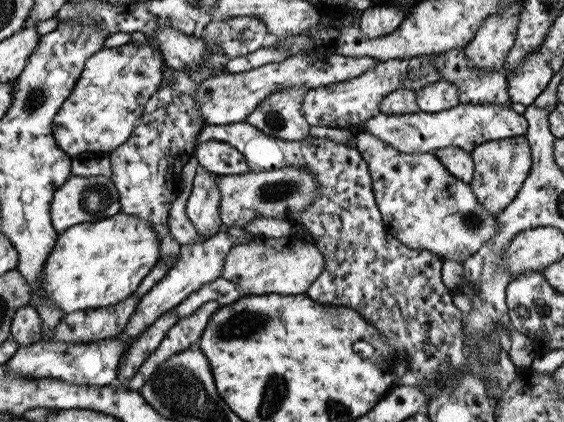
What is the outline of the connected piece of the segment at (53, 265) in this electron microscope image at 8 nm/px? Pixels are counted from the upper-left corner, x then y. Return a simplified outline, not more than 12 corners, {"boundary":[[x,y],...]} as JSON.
{"boundary":[[119,212],[58,233],[41,297],[60,313],[131,297],[156,232]]}

